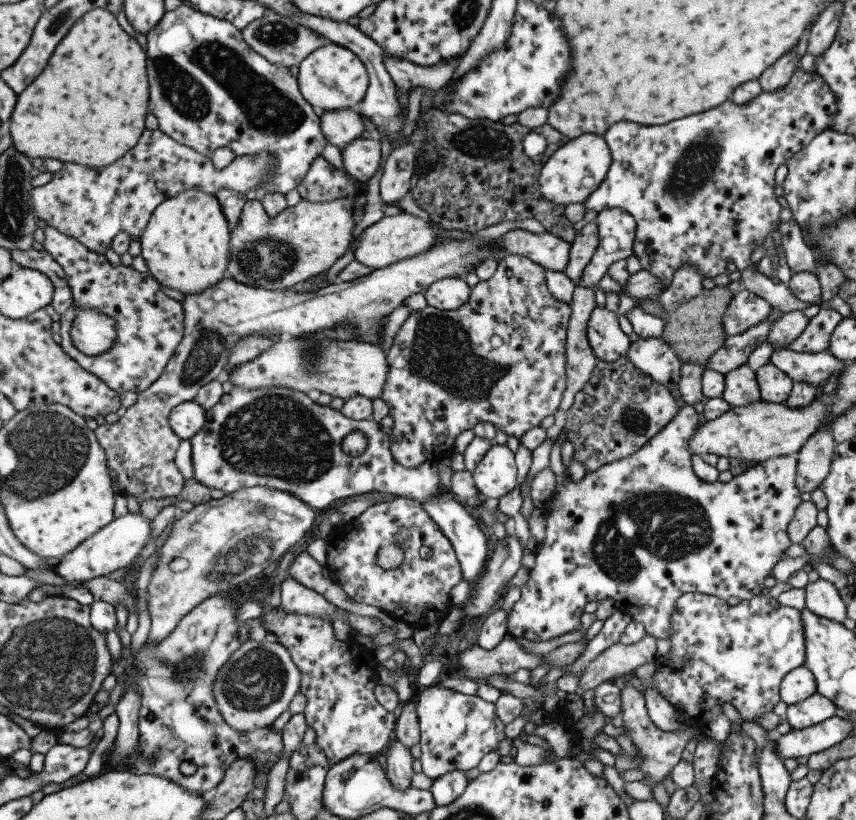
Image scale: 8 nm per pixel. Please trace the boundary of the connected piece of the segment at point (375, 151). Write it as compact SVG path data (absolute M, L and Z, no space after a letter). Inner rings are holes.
M355 138L340 150L344 172L353 181L367 185L380 163L380 142L372 138Z

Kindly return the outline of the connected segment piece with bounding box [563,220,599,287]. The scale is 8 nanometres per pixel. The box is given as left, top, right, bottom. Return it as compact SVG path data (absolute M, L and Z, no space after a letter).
M587 222L583 229L575 235L573 242L569 246L569 255L567 256L567 266L563 270L563 274L571 280L574 287L577 287L577 278L581 276L583 268L589 262L589 258L595 252L599 238L597 238L597 230L595 222Z

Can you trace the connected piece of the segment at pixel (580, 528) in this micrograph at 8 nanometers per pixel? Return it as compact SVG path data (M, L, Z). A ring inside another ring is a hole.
M685 404L682 408L677 410L675 417L662 430L659 430L653 438L651 438L639 451L623 458L615 460L593 472L586 472L586 474L579 480L579 482L571 482L561 464L557 464L557 446L551 448L551 456L549 456L549 466L554 475L554 491L550 499L549 506L545 511L545 538L537 544L534 550L535 564L529 571L527 582L521 586L521 596L519 600L513 604L511 612L507 615L507 635L515 639L526 639L531 642L547 641L562 636L567 632L573 632L574 627L578 627L580 617L582 615L582 607L587 602L597 602L609 599L613 602L617 611L625 612L630 621L641 624L646 633L655 640L663 640L669 638L669 630L671 630L671 612L675 608L675 600L679 599L686 593L702 593L703 595L710 595L719 598L721 601L727 598L737 598L739 601L744 599L751 599L760 594L764 588L763 582L771 572L771 568L775 566L775 562L781 559L783 552L789 548L791 542L789 541L786 529L795 508L802 502L799 490L795 487L795 470L796 460L791 456L779 456L765 460L761 463L756 463L747 468L745 472L737 476L733 476L729 482L722 484L721 482L705 483L699 480L690 464L690 454L687 452L687 440L693 436L695 428L701 421L701 417L695 413L692 406ZM619 520L632 520L635 526L635 536L632 538L625 538L619 532L617 522Z

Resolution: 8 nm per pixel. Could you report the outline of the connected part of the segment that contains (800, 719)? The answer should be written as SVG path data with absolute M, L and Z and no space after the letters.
M815 692L806 700L791 704L785 710L785 720L791 730L801 730L824 722L835 715L835 706Z

